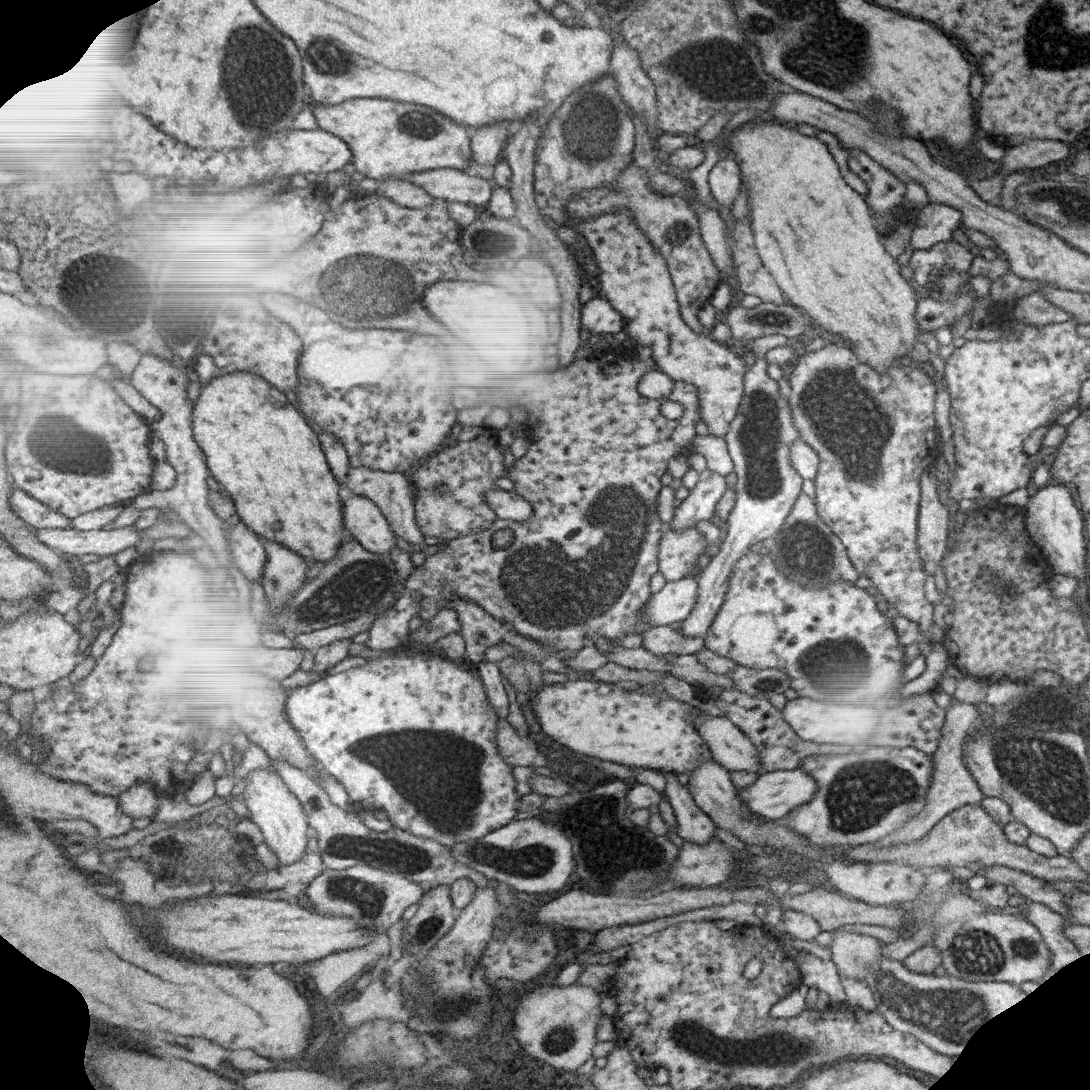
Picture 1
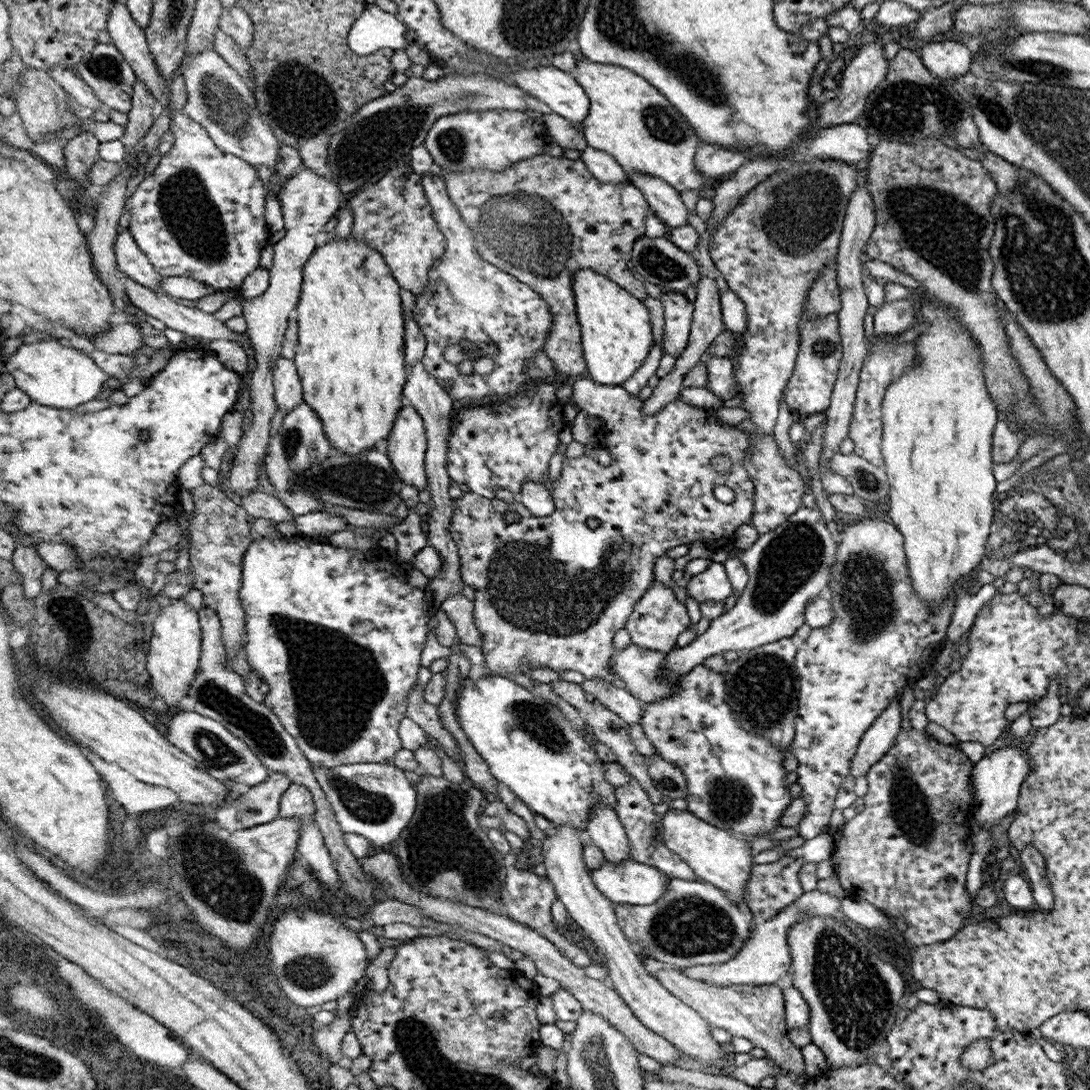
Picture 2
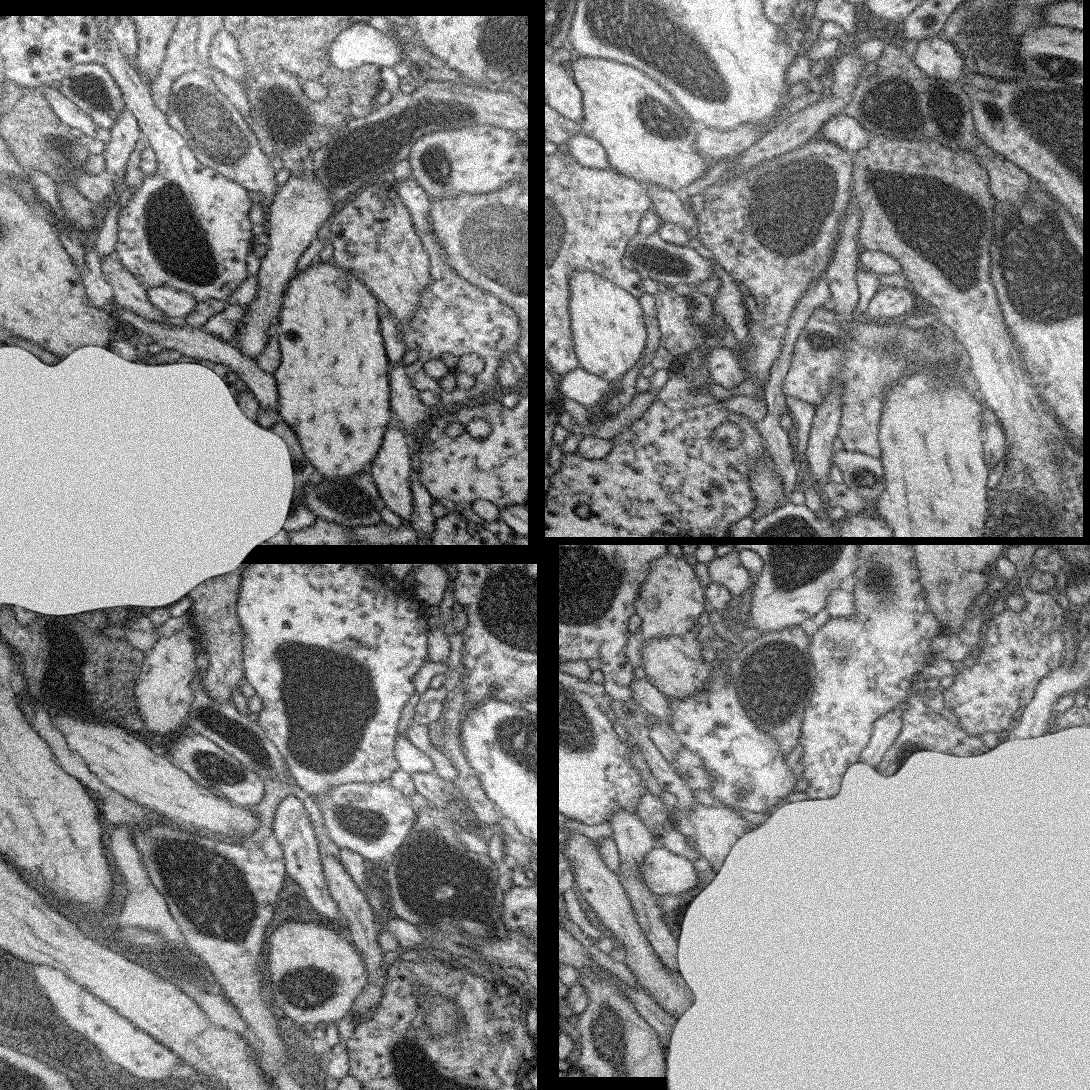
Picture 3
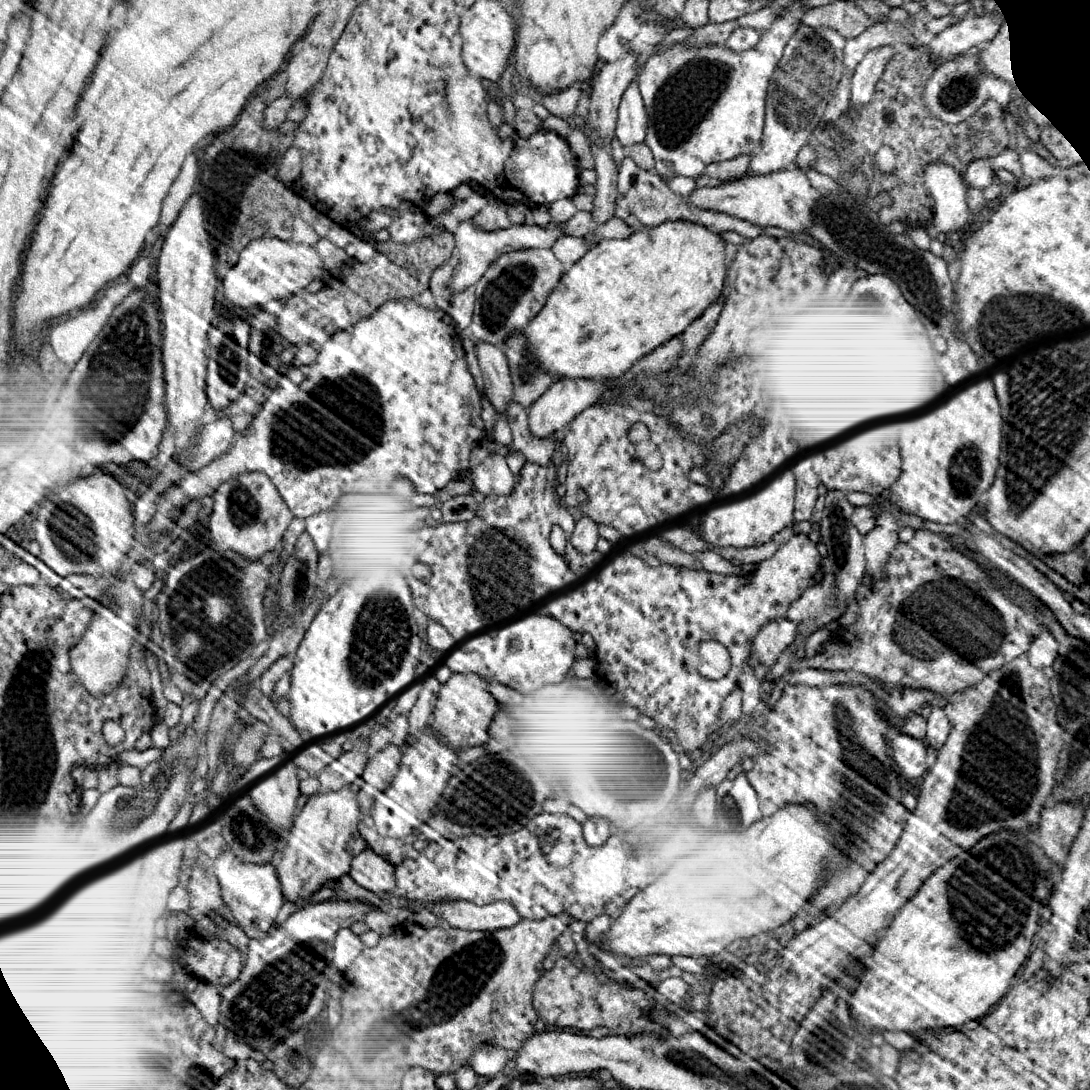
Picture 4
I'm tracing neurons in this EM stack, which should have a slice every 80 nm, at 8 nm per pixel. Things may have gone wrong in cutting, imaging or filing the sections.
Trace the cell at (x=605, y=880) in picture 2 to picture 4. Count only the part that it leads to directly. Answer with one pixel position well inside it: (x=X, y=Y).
(x=274, y=791)

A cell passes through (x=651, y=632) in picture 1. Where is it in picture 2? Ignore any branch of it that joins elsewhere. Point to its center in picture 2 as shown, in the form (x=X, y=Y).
(x=630, y=709)

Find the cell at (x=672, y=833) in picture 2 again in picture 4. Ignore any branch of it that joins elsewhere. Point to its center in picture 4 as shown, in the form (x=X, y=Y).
(x=325, y=837)

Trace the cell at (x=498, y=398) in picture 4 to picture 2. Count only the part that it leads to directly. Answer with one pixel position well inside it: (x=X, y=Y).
(x=319, y=525)

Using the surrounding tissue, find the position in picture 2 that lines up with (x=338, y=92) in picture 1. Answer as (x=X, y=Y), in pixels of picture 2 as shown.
(x=604, y=51)

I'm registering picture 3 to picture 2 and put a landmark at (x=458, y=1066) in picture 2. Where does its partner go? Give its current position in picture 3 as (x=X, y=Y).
(x=450, y=1084)

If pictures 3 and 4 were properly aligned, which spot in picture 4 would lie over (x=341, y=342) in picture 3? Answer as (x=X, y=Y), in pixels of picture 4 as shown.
(x=666, y=290)

